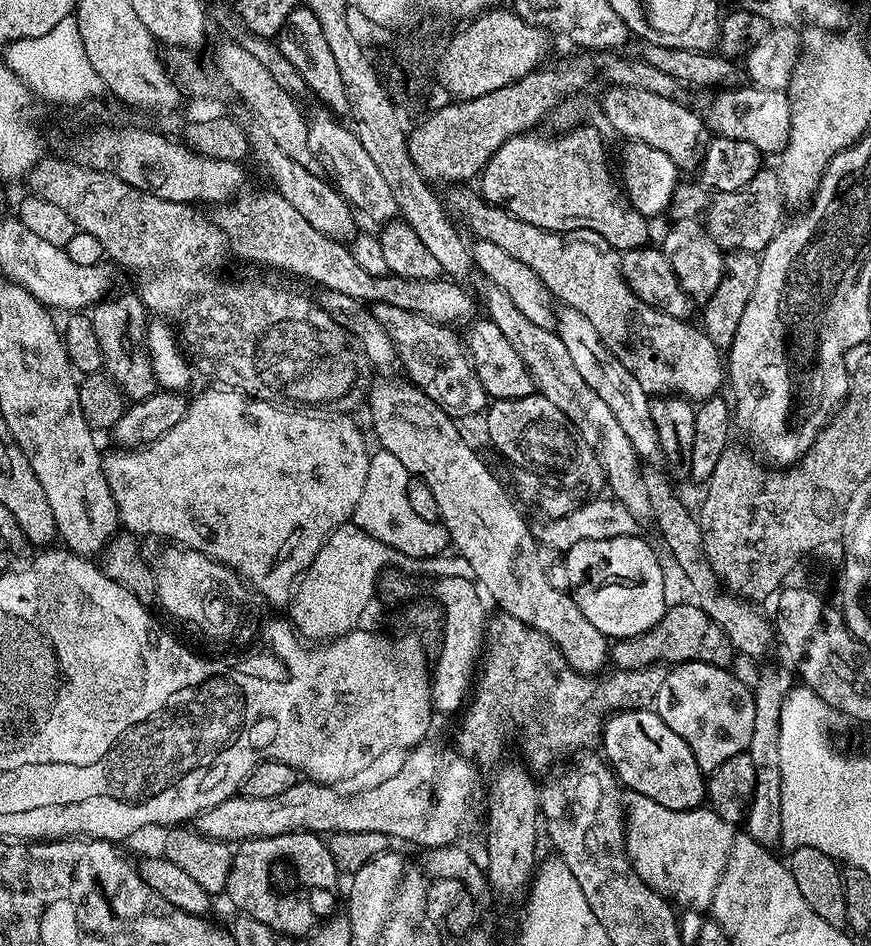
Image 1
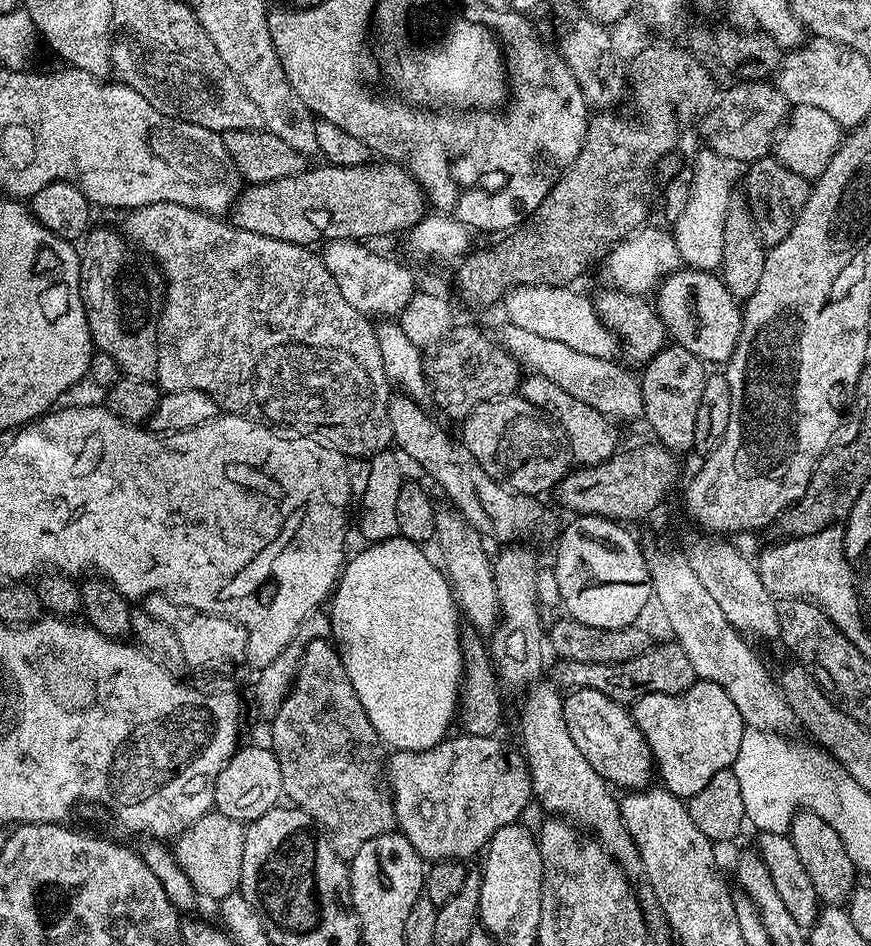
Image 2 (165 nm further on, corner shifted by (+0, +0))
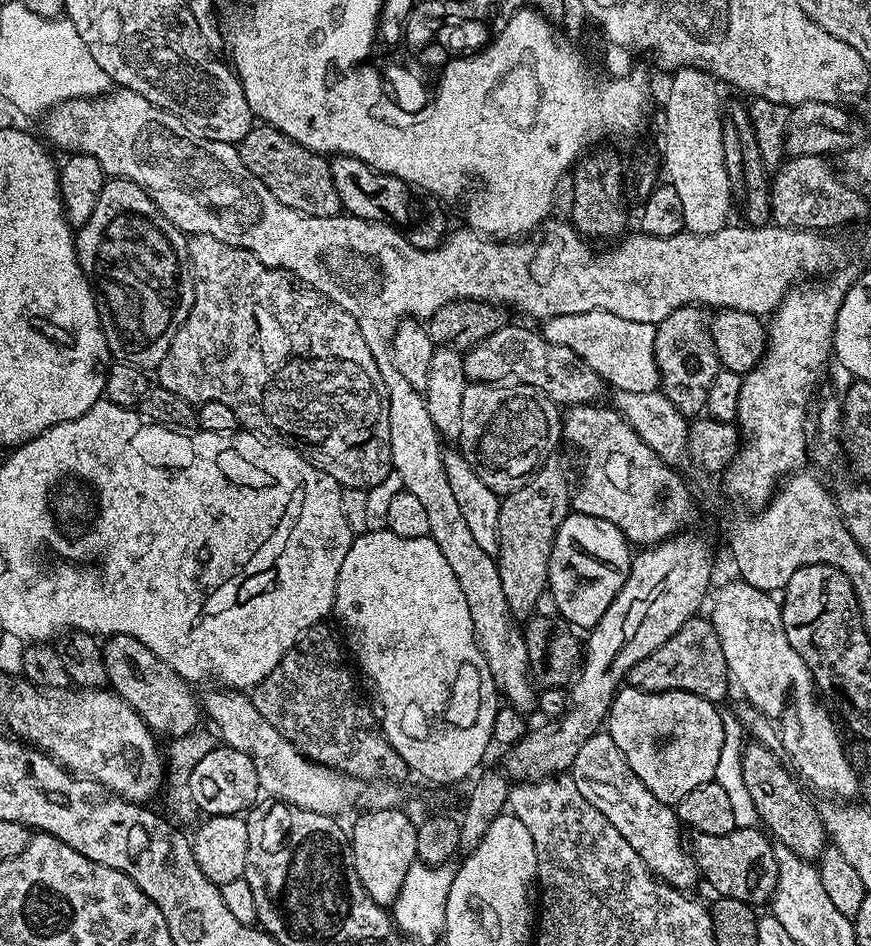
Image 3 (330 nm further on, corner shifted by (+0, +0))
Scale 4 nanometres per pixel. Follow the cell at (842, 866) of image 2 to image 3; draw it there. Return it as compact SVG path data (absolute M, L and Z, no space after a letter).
M745 743L742 782L746 782L746 790L750 790L750 800L754 802L759 823L766 829L767 835L776 844L786 846L786 850L798 854L798 858L819 861L820 853L826 847L826 833L819 807L815 803L812 805L811 798L800 789L801 781L791 771L788 773L784 769L783 762L776 754L762 743Z

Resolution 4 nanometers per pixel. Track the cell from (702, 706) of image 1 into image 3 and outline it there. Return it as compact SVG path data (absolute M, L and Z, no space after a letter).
M621 687L608 711L606 730L614 738L614 746L622 750L630 770L642 778L642 786L658 798L658 802L675 806L690 790L715 780L718 754L722 754L725 717L715 703L689 692L647 692L641 688Z

